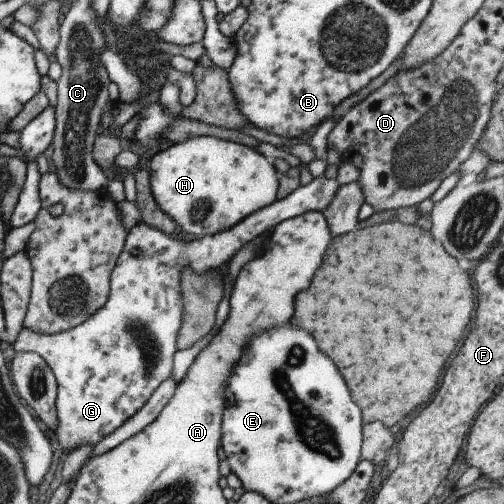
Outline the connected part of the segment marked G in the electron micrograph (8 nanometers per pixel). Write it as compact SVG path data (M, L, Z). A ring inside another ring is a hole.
M320 175L312 178L305 187L299 186L290 195L242 218L231 228L190 241L172 238L139 221L125 237L123 248L109 275L107 300L97 312L76 327L52 335L34 333L23 327L12 347L14 352L36 352L52 370L56 382L54 436L62 450L66 453L83 445L97 444L101 437L107 436L133 416L147 402L155 387L170 375L176 336L182 323L180 274L184 269L192 269L195 274L202 275L209 270L227 268L229 260L239 248L256 236L265 234L277 223L307 211L320 212L329 204L337 187L339 185L334 179L325 179Z

